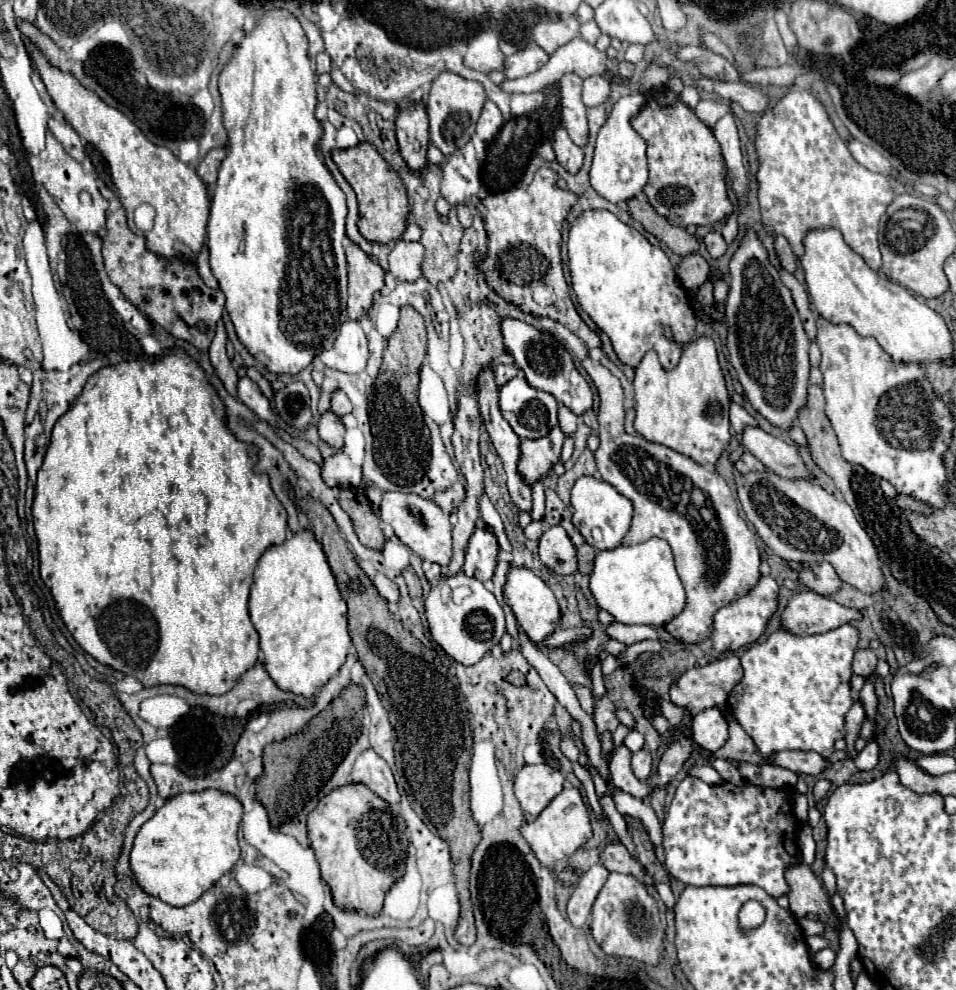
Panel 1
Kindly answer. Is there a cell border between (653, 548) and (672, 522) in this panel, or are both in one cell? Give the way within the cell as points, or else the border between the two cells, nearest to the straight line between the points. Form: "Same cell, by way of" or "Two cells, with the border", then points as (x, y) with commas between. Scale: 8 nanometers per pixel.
Two cells, with the border (621, 544), (637, 545), (652, 539), (652, 537), (665, 539), (670, 544), (678, 577), (685, 589), (686, 606), (679, 615), (672, 617), (663, 627)

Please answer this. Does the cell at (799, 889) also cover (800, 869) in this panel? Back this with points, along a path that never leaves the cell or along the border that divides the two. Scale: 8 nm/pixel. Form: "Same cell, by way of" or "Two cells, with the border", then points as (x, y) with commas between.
Same cell, by way of (800, 879)

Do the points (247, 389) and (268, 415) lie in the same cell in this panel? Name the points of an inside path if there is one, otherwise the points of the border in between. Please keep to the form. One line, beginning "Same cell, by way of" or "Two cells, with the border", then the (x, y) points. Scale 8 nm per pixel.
Same cell, by way of (257, 401)

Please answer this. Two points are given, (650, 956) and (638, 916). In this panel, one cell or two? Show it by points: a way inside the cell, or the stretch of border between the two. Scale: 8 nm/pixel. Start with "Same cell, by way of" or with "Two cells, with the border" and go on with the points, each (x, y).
Same cell, by way of (645, 936)

